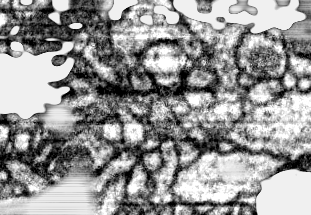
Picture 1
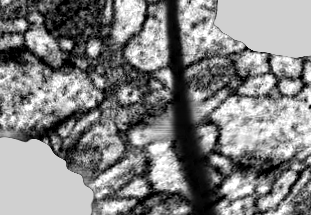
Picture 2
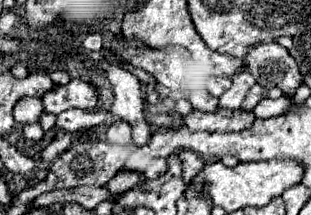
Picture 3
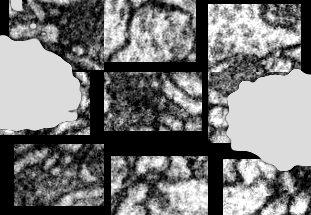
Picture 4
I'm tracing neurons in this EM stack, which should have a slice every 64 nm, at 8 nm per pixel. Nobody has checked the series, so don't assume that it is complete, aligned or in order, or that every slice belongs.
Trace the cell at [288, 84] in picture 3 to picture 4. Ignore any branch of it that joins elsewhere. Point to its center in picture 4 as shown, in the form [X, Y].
[276, 67]

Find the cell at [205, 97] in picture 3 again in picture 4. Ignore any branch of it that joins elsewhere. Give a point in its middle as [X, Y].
[218, 117]

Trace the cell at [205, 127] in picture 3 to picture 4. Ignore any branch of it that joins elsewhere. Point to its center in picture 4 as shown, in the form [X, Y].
[254, 163]

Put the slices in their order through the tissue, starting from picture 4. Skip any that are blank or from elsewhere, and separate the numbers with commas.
4, 2, 1, 3

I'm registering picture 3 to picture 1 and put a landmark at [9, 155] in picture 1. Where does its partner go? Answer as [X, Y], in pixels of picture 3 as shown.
[17, 153]

